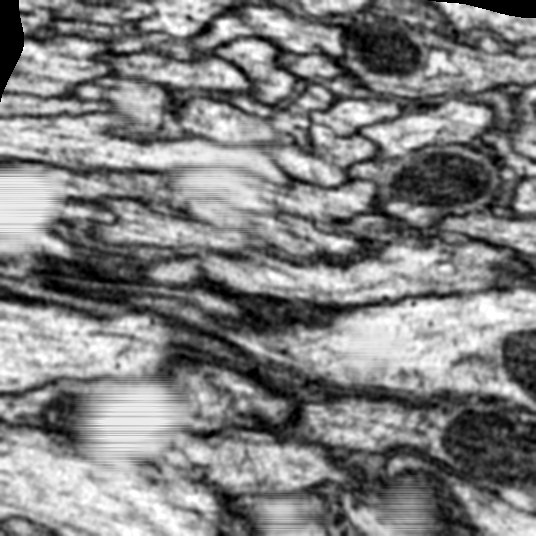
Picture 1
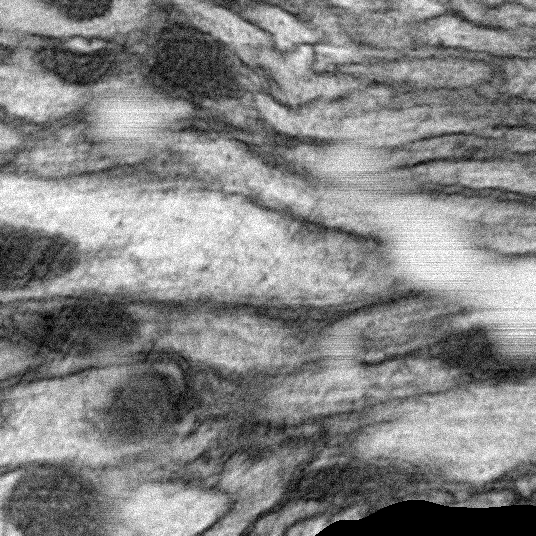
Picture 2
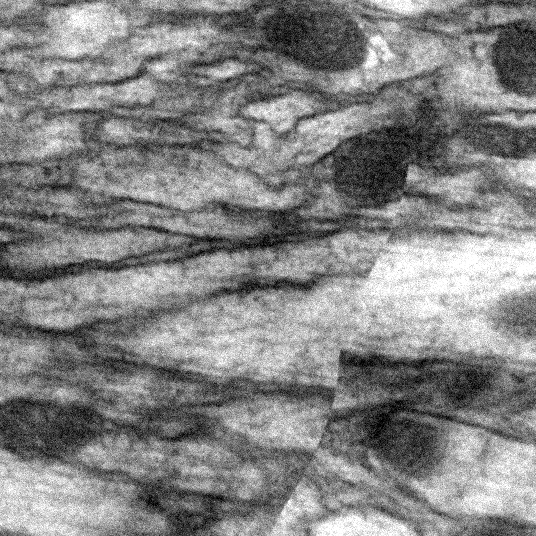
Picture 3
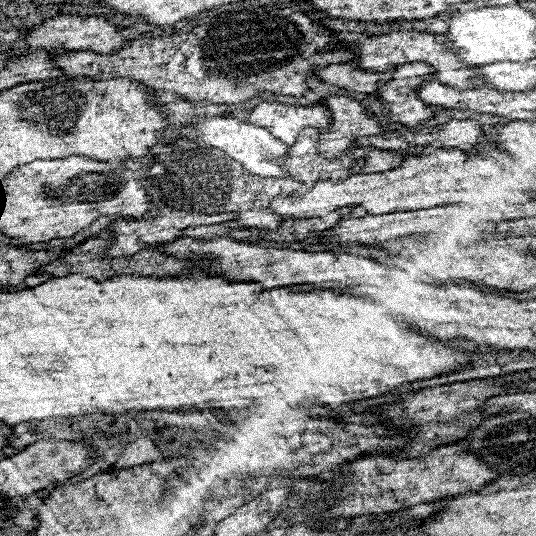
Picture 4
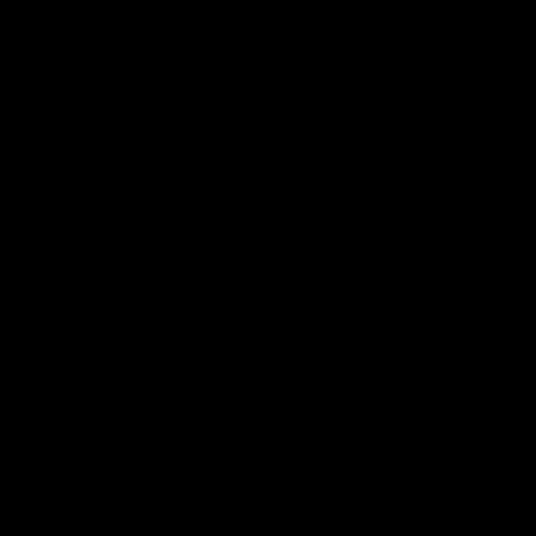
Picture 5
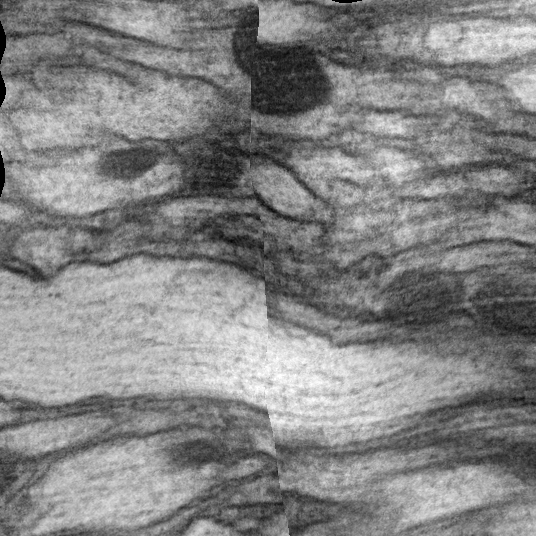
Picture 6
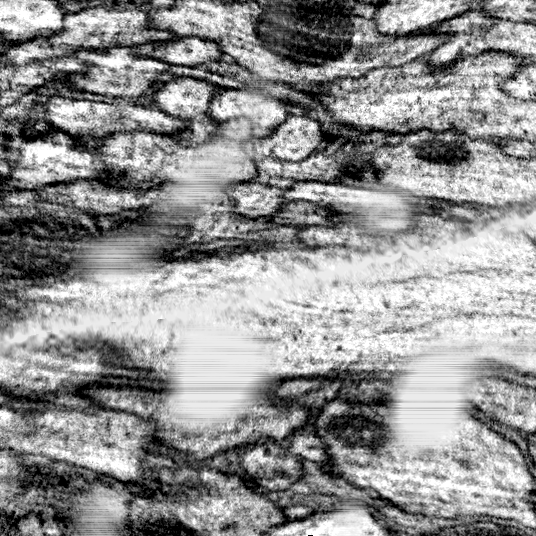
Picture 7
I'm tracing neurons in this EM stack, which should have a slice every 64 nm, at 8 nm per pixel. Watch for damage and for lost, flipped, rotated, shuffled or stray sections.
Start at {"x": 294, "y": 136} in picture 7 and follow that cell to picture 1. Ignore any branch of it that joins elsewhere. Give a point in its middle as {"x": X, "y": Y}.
{"x": 456, "y": 123}

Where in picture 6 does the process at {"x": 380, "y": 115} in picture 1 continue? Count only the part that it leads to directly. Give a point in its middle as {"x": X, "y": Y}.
{"x": 313, "y": 168}

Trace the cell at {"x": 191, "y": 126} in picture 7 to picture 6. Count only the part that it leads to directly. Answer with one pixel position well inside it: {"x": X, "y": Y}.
{"x": 396, "y": 168}

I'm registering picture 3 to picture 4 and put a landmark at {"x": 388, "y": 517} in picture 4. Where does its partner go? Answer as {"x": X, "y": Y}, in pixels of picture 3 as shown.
{"x": 168, "y": 497}

